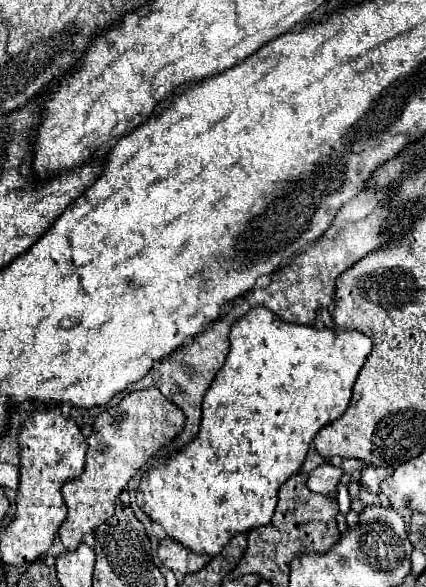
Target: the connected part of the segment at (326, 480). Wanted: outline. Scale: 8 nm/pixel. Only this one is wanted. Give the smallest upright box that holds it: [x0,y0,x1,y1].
[308,463,344,497]

